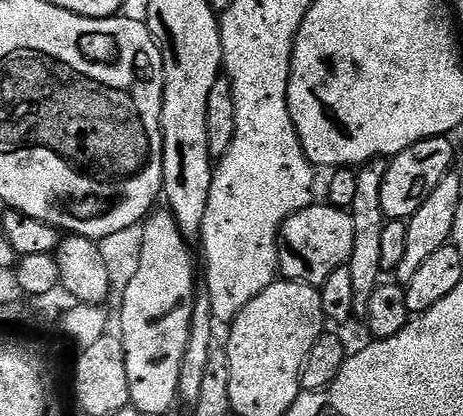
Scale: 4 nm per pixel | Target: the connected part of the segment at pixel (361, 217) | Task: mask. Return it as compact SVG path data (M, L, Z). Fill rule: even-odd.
M368 160L359 165L356 172L356 185L354 186L354 202L351 206L352 221L354 222L354 250L350 250L350 258L346 267L350 270L350 278L354 278L354 306L356 312L367 313L370 294L374 294L376 285L381 279L382 266L381 248L382 230L386 217L382 210L382 182L386 178L388 160Z

